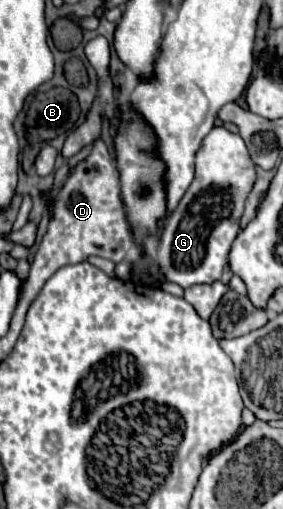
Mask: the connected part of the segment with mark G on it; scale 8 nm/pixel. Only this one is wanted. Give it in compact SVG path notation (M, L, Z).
M217 126L205 136L195 154L195 178L159 234L157 264L165 280L189 288L195 284L211 284L221 278L231 242L241 228L239 220L243 216L245 200L257 178L255 168L257 166L239 134Z

